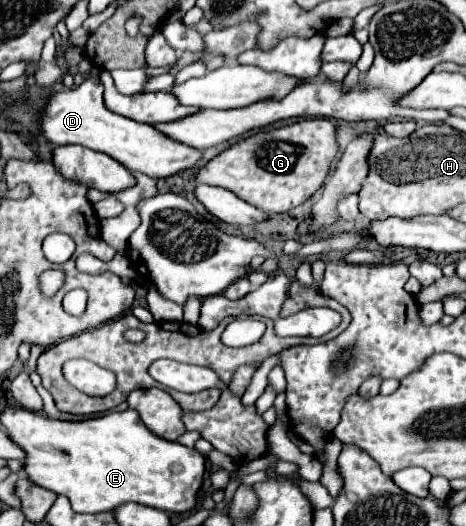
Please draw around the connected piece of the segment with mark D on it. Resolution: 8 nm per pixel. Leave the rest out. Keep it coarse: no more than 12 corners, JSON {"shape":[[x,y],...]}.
{"shape":[[96,76],[52,94],[40,122],[56,146],[104,152],[168,178],[202,150],[110,112]]}

